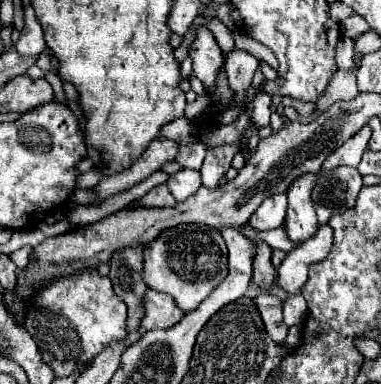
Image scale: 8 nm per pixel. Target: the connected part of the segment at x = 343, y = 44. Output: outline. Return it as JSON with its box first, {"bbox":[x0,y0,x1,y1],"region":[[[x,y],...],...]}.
{"bbox":[337,35,353,71],"region":[[[341,35],[337,45],[337,65],[341,71],[353,71],[353,41],[347,35]]]}

